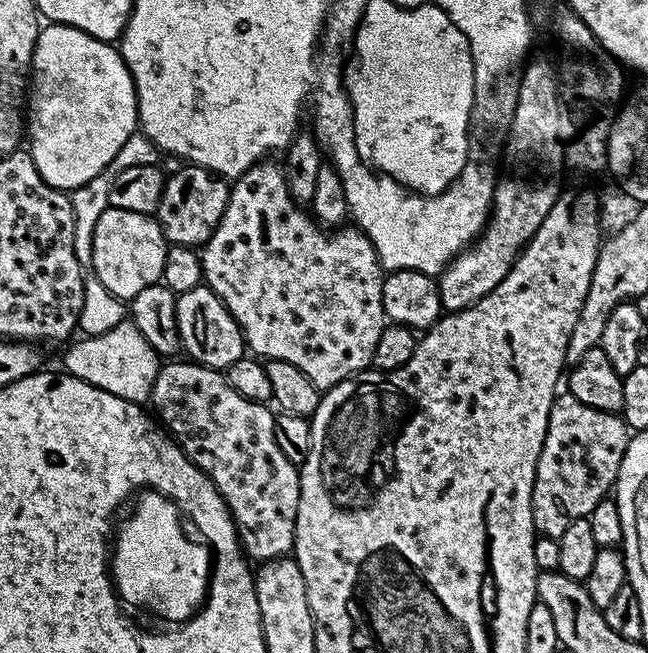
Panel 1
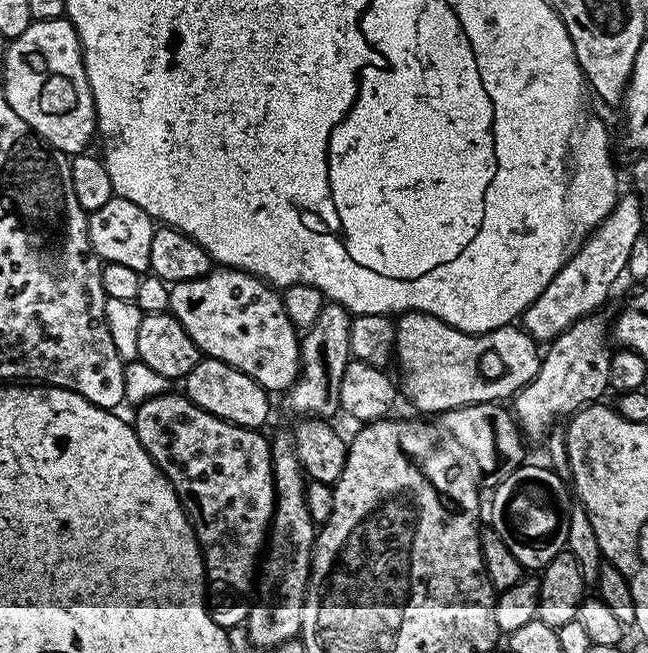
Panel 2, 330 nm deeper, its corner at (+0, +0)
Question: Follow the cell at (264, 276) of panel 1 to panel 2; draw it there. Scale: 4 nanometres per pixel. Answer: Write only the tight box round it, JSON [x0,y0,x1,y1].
[168,267,301,394]

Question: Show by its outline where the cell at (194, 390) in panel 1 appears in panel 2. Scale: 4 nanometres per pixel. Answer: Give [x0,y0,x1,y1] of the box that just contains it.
[134,390,276,630]

